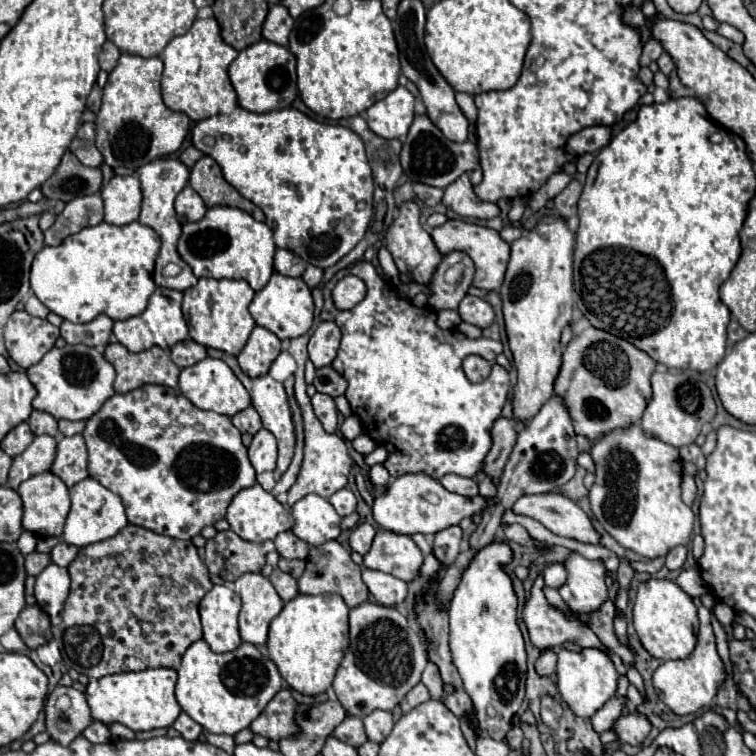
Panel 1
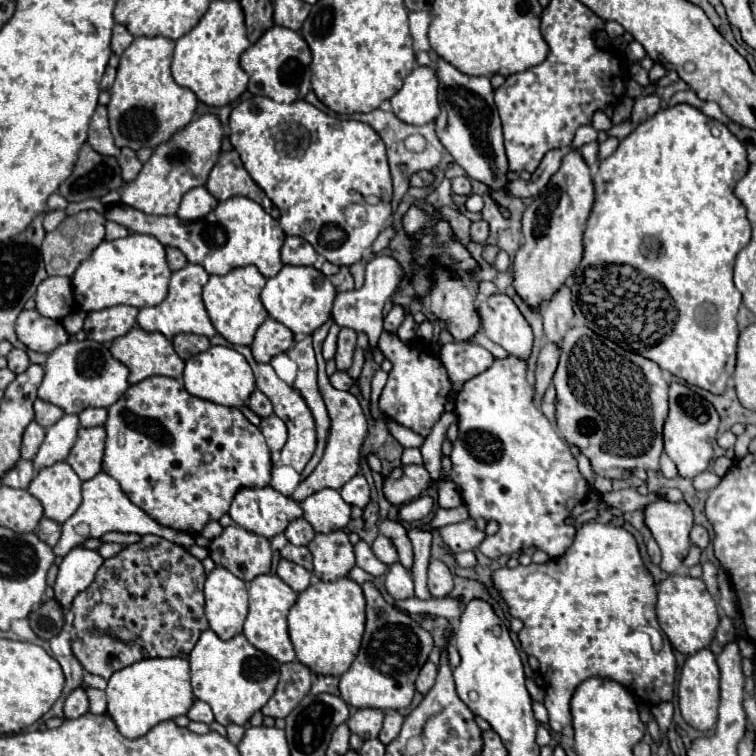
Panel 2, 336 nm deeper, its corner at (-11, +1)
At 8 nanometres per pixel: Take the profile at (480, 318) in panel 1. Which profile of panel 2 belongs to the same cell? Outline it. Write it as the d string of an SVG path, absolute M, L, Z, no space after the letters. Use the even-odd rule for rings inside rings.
M490 295L478 303L480 329L508 353L528 359L532 349L532 329L508 295Z

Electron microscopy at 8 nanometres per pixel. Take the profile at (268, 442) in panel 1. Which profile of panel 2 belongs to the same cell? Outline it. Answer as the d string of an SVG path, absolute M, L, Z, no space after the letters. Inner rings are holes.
M270 415L266 419L262 419L260 423L260 431L266 437L266 443L270 447L270 451L280 451L286 443L286 425L282 419L278 419L276 415Z

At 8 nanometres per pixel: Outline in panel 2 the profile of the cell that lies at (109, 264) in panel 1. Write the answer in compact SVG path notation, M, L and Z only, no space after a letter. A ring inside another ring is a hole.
M130 233L122 239L104 239L88 259L84 259L72 275L74 297L82 311L100 311L114 305L150 307L164 301L168 293L170 267L166 263L166 247L152 235Z

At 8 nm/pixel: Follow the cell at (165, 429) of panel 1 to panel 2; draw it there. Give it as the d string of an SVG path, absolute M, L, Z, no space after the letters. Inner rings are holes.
M148 377L136 385L130 385L128 391L112 405L108 407L108 419L106 419L106 449L104 449L104 461L102 461L102 471L108 473L110 477L114 477L120 487L124 489L124 493L128 495L128 499L138 505L142 511L146 511L156 523L170 527L174 531L182 531L188 535L198 535L202 533L204 525L210 521L220 521L222 515L228 513L230 503L234 499L234 495L244 489L244 487L266 487L270 483L270 469L272 469L272 461L270 461L270 451L266 447L264 435L260 433L258 427L254 427L240 409L236 407L224 407L224 405L216 405L198 397L192 397L184 385L172 377Z

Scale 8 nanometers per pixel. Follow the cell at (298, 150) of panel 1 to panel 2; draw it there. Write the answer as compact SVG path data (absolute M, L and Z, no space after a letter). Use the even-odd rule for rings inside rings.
M268 97L240 101L230 113L228 129L230 143L240 153L246 171L280 209L280 227L284 233L306 239L318 255L338 267L358 263L392 215L392 178L386 149L378 133L366 123L330 117L302 99L282 105Z

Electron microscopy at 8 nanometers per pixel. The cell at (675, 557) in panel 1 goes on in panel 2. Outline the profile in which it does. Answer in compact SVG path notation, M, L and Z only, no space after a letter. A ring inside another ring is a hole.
M694 525L692 531L690 531L690 541L692 541L692 545L696 545L700 549L706 549L706 545L710 543L708 531L704 527L700 527L700 525Z

